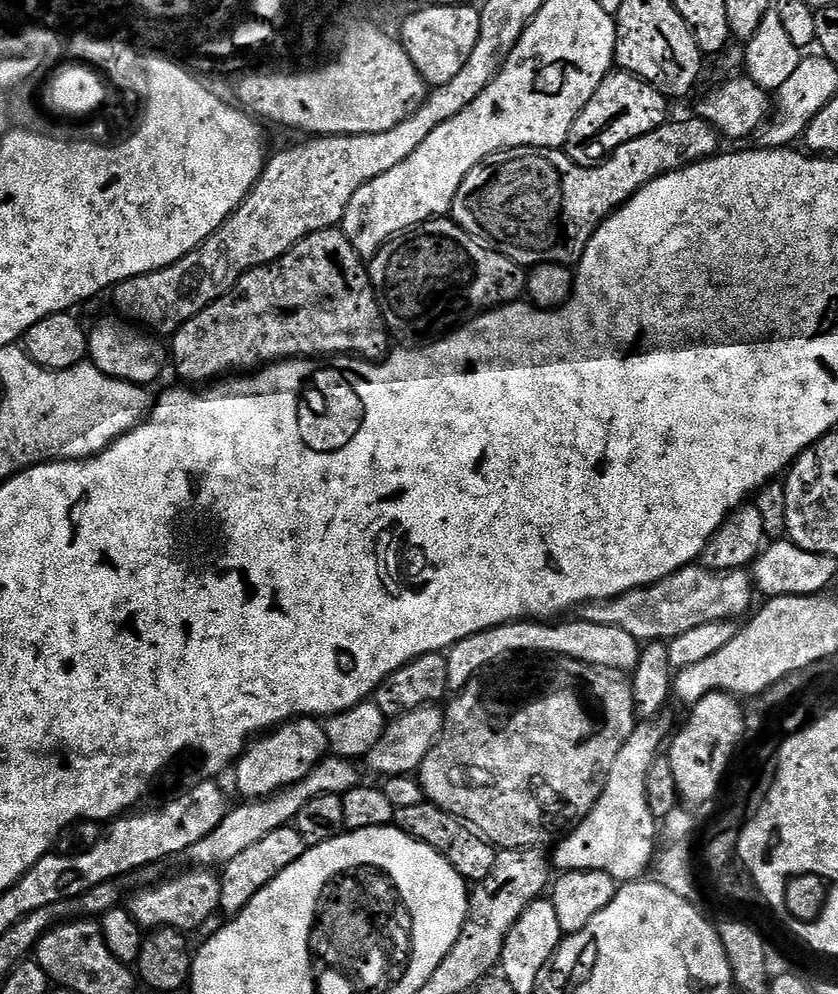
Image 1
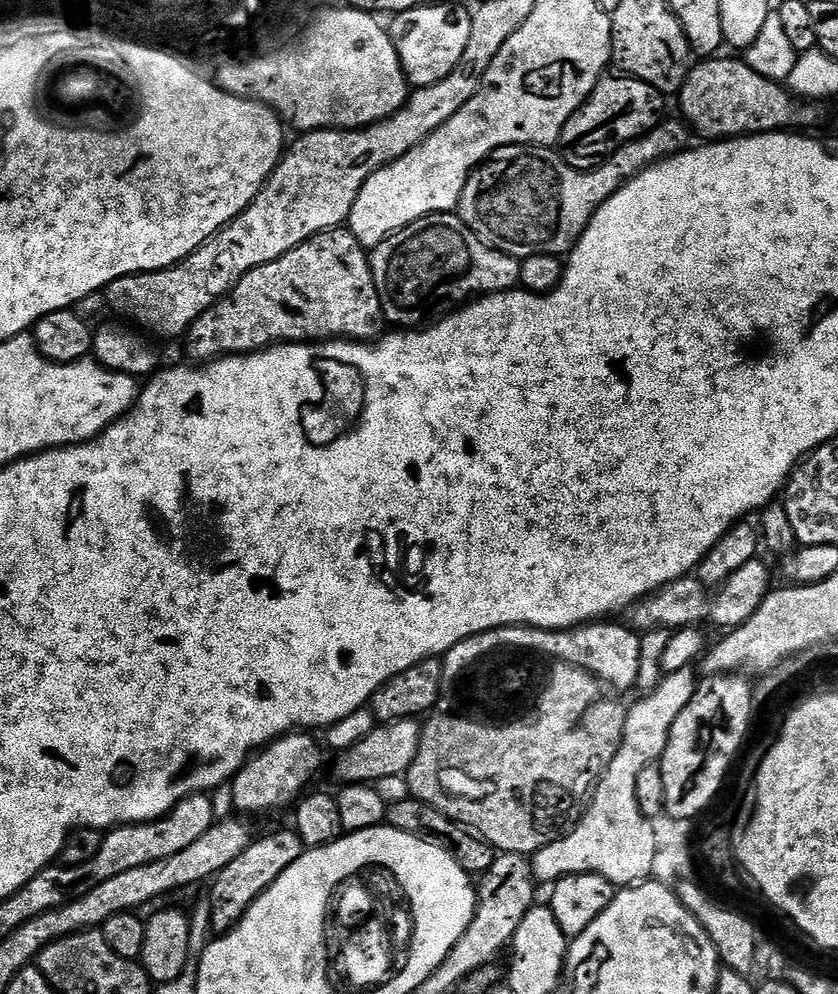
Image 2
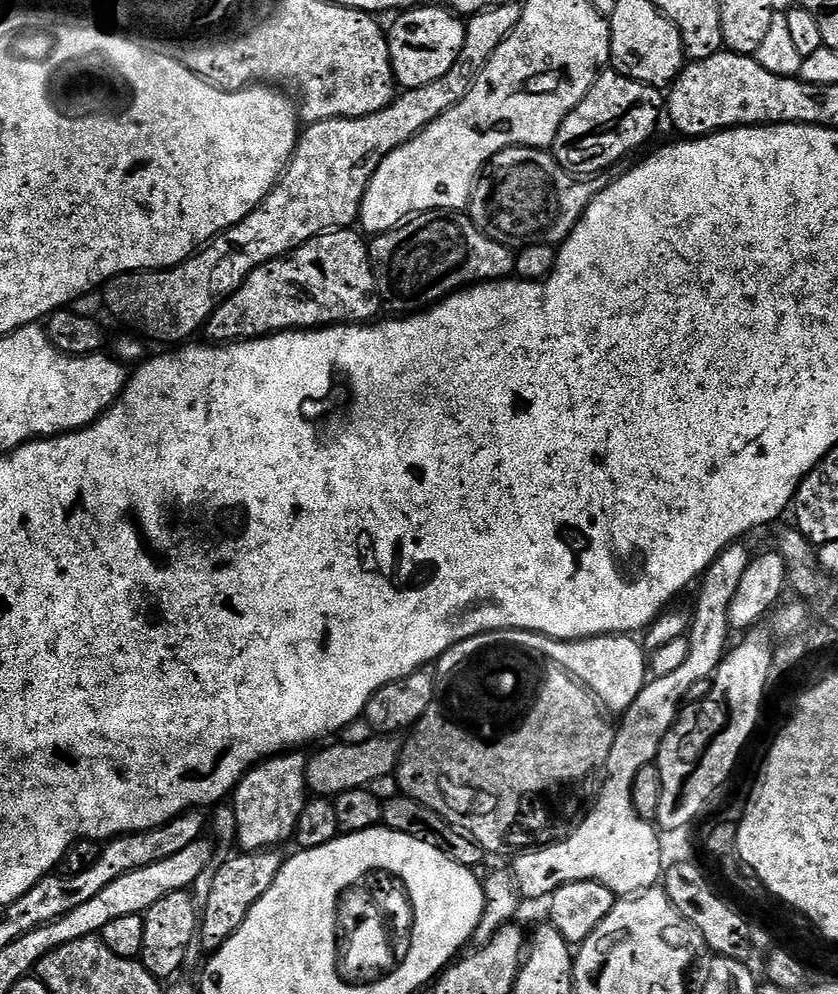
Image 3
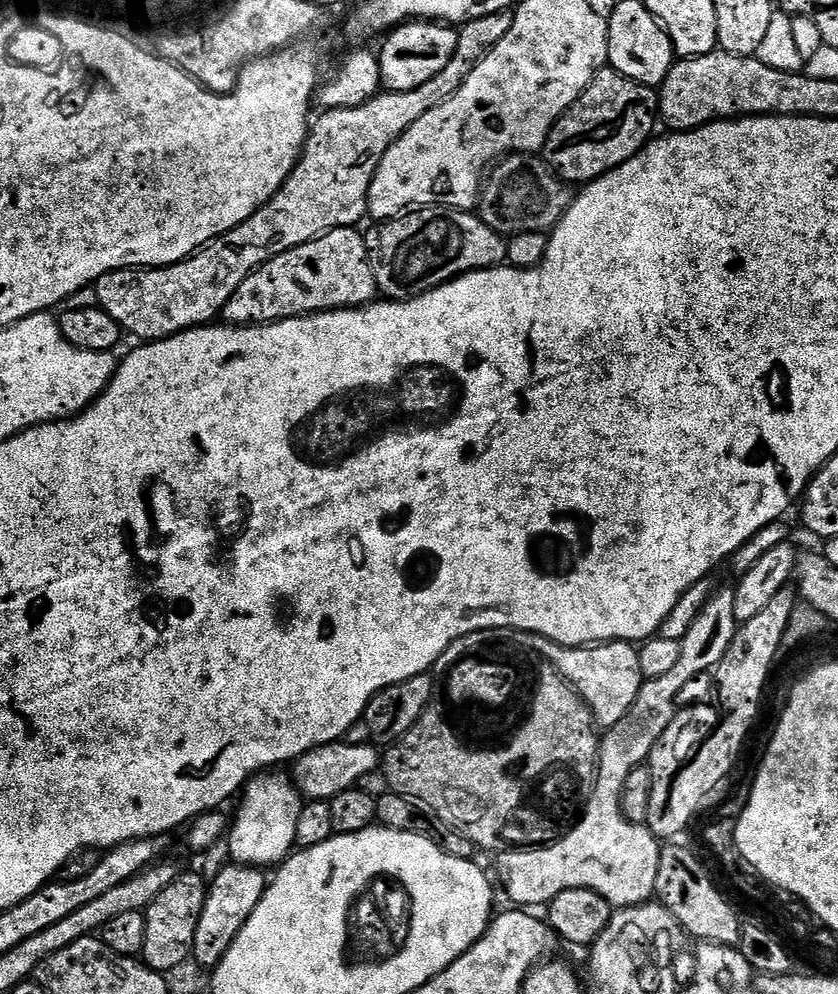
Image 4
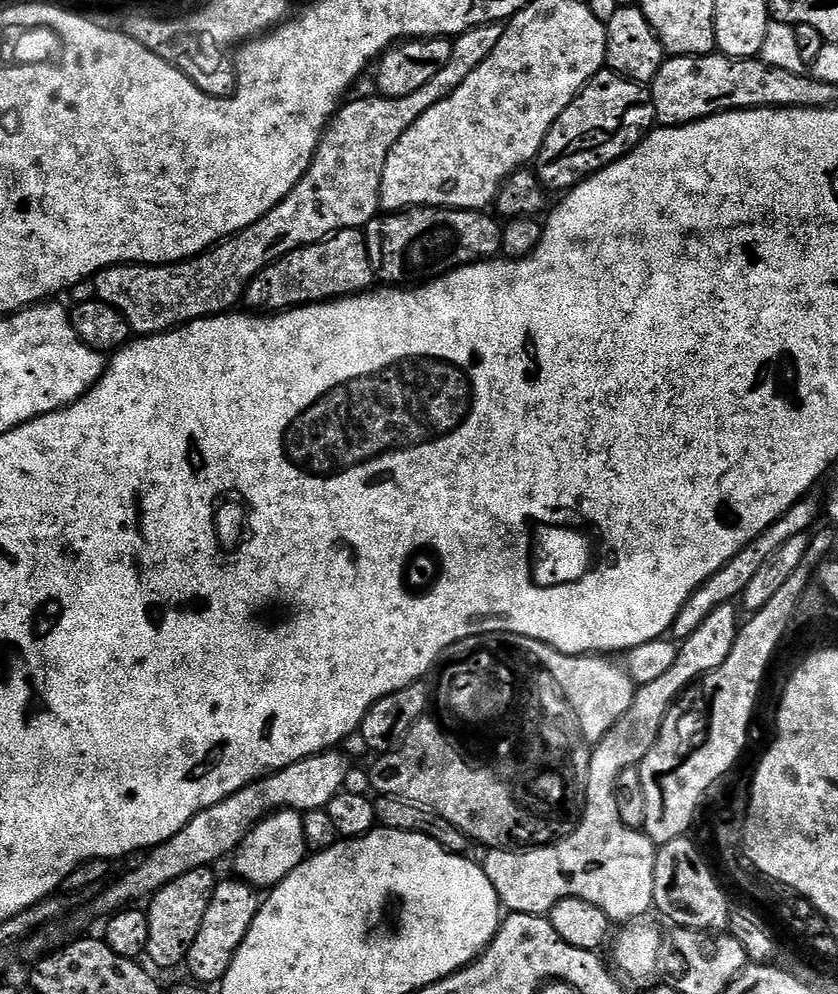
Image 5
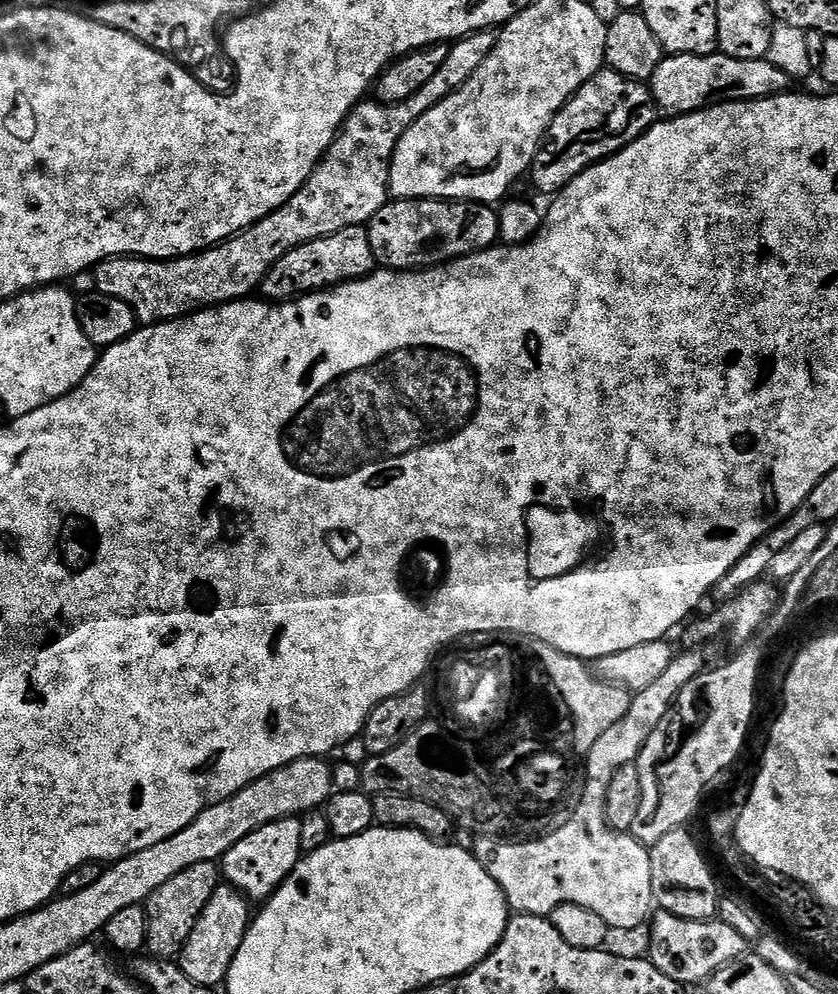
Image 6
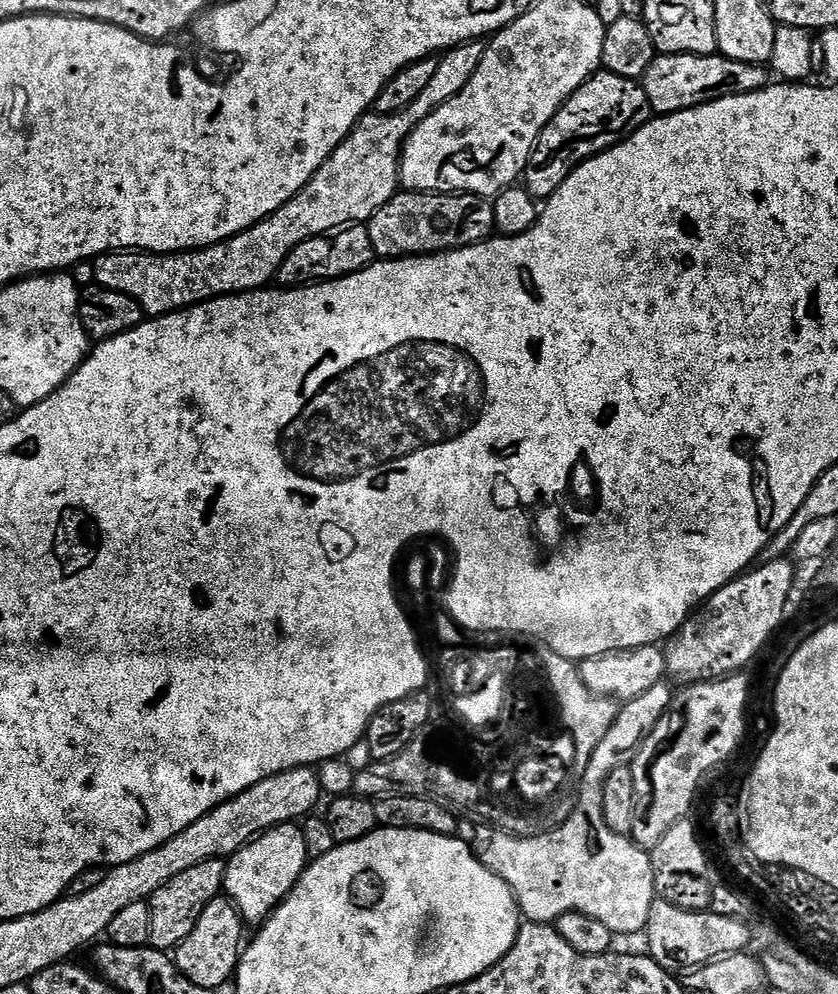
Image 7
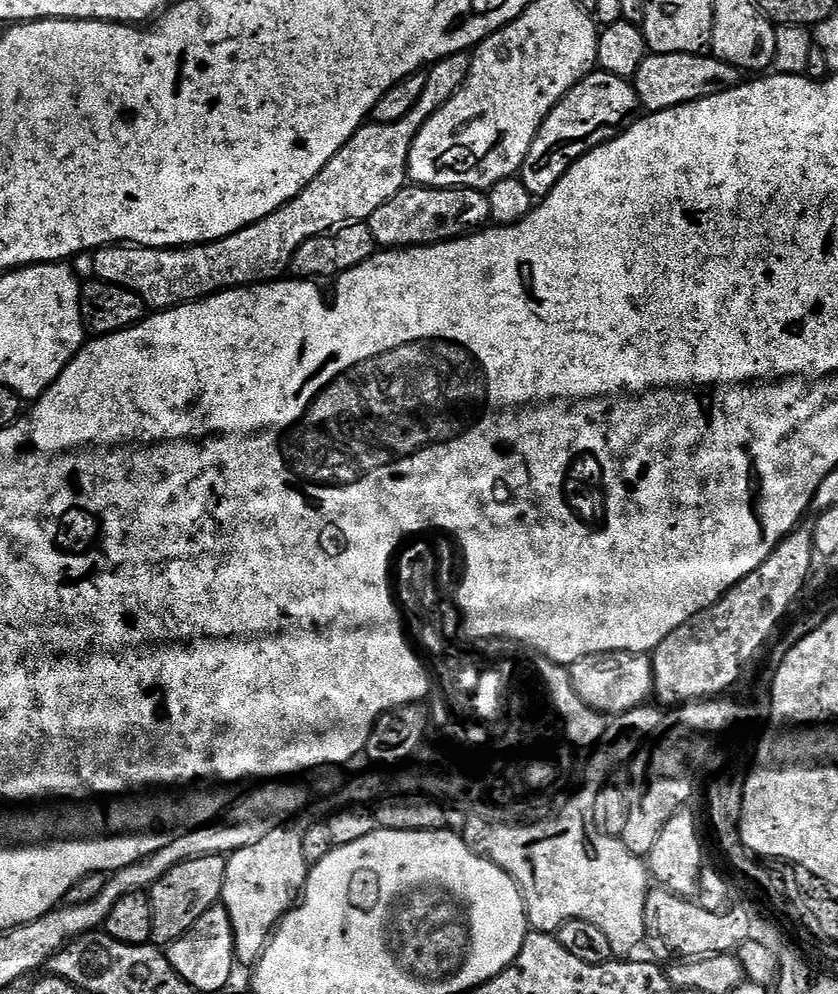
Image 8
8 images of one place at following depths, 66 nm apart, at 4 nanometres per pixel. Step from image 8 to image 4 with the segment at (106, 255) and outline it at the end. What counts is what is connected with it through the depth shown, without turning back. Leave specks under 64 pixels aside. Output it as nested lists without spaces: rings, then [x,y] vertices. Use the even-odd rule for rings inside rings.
[[[506,11],[506,12],[499,12],[498,14],[486,14],[486,18],[474,18],[473,20],[468,21],[467,24],[463,25],[459,29],[460,37],[458,38],[458,46],[454,50],[454,58],[450,58],[450,62],[446,62],[446,70],[440,71],[438,74],[434,74],[434,78],[430,78],[430,82],[425,82],[424,85],[418,86],[418,90],[406,90],[405,92],[389,92],[387,90],[381,91],[377,96],[375,96],[372,100],[367,100],[365,104],[362,106],[354,106],[353,108],[330,108],[324,111],[321,111],[319,114],[315,117],[314,123],[311,125],[310,131],[308,133],[308,141],[304,144],[304,151],[300,154],[300,160],[299,162],[294,166],[294,170],[291,172],[290,175],[286,178],[286,182],[282,187],[280,187],[280,192],[278,194],[274,194],[274,198],[270,198],[270,202],[266,202],[253,216],[250,218],[246,218],[246,222],[242,222],[239,226],[237,226],[234,230],[230,230],[228,233],[226,233],[224,236],[220,236],[216,240],[210,241],[205,248],[201,248],[199,252],[194,253],[193,256],[189,256],[186,260],[179,260],[176,264],[167,264],[165,268],[119,268],[118,270],[114,270],[110,274],[102,274],[102,278],[98,278],[95,282],[95,287],[98,294],[98,304],[99,308],[103,310],[106,314],[110,314],[110,318],[114,318],[114,322],[118,322],[120,324],[121,329],[125,333],[128,332],[132,336],[137,336],[137,341],[140,342],[151,342],[154,340],[165,340],[168,336],[173,336],[174,334],[178,334],[179,332],[185,332],[188,328],[198,328],[206,324],[211,324],[213,321],[217,319],[223,313],[224,307],[226,306],[226,302],[230,302],[230,294],[234,294],[234,290],[238,290],[238,286],[242,286],[242,282],[246,282],[246,278],[249,274],[253,272],[256,268],[261,268],[263,264],[266,262],[270,262],[274,258],[278,258],[278,254],[286,254],[286,250],[294,250],[298,246],[302,246],[306,242],[310,242],[311,240],[317,240],[319,236],[324,236],[326,233],[328,233],[330,230],[334,230],[335,228],[355,228],[357,225],[359,225],[361,222],[360,219],[365,219],[365,217],[368,216],[368,195],[370,194],[370,186],[372,185],[372,179],[374,178],[374,174],[378,170],[378,166],[382,162],[382,158],[386,154],[386,150],[390,150],[390,146],[394,146],[394,142],[398,142],[398,138],[402,138],[402,134],[406,134],[406,130],[410,130],[410,126],[414,126],[414,122],[418,122],[418,118],[422,118],[422,114],[430,114],[430,110],[434,110],[434,106],[442,106],[442,102],[446,102],[453,96],[454,94],[458,94],[458,90],[462,86],[462,82],[466,82],[466,78],[470,78],[470,70],[474,70],[474,66],[478,66],[480,64],[480,60],[482,58],[486,58],[486,54],[490,54],[490,50],[494,50],[494,46],[498,46],[498,42],[502,42],[502,37],[506,35],[506,30],[510,30],[510,26],[512,25],[512,12]]]

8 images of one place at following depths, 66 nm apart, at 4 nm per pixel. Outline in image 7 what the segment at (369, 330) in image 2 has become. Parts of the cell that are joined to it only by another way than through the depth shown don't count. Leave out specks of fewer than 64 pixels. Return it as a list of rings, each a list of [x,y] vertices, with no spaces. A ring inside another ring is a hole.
[[[367,223],[343,224],[330,230],[324,236],[315,236],[290,250],[288,257],[276,272],[276,280],[283,287],[307,286],[325,280],[341,280],[355,272],[361,272],[367,264],[373,263],[374,253]]]

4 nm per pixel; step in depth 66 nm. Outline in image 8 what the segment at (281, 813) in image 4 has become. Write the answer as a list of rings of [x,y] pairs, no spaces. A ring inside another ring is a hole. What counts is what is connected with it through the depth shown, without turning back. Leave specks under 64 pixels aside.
[[[278,827],[266,838],[258,838],[258,842],[227,857],[222,903],[230,914],[236,959],[241,965],[252,966],[260,959],[277,924],[296,907],[308,881],[310,865],[306,854],[302,854],[300,832],[290,829]]]

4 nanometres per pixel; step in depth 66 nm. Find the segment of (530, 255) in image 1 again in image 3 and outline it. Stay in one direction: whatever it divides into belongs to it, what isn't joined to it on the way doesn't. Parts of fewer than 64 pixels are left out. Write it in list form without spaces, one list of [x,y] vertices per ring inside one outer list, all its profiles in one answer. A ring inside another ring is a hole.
[[[504,148],[485,164],[484,171],[472,187],[466,214],[482,234],[494,238],[494,242],[502,242],[502,246],[507,248],[519,250],[539,244],[559,246],[567,240],[574,226],[578,226],[582,214],[604,186],[605,181],[600,178],[573,176],[553,158],[551,151],[542,148]]]

